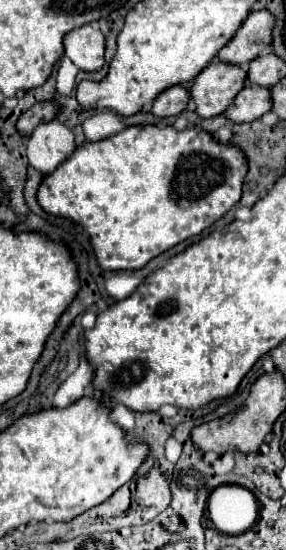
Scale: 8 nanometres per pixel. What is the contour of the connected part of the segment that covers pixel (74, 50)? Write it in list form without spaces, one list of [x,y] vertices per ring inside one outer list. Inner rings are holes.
[[[83,25],[63,37],[65,55],[81,71],[97,71],[105,63],[105,37],[95,25]]]

